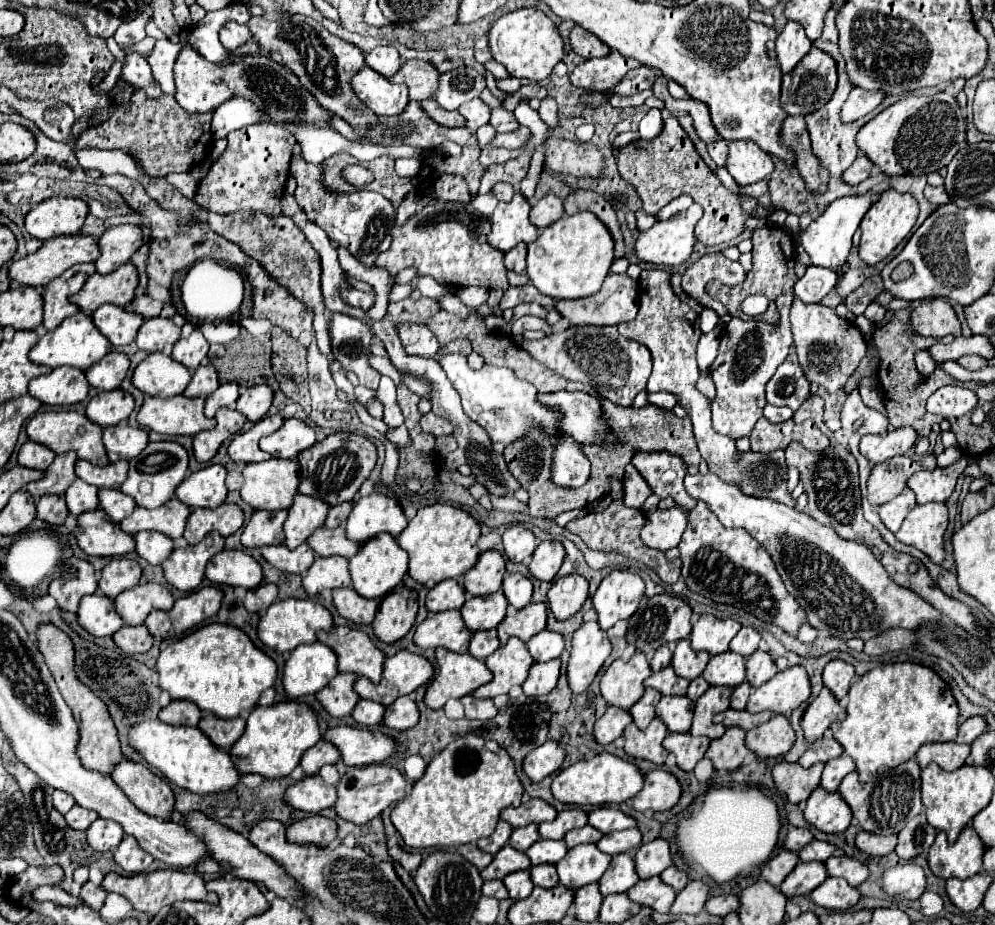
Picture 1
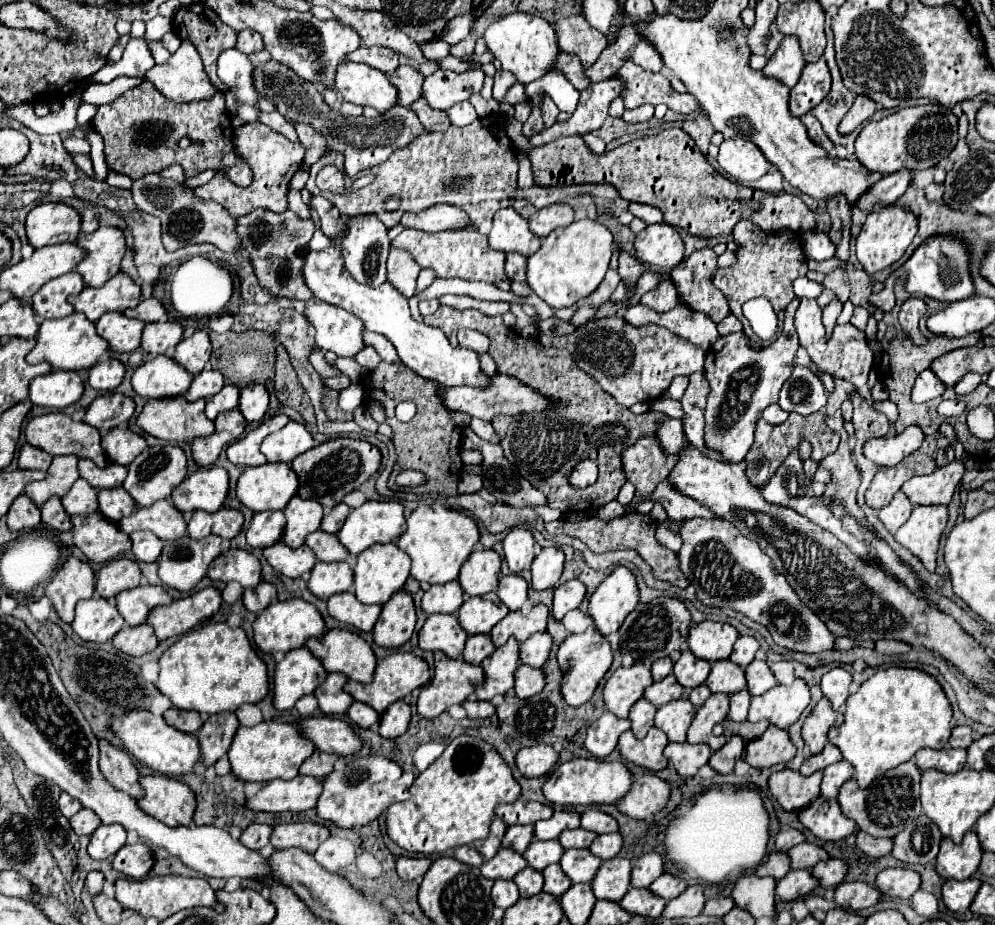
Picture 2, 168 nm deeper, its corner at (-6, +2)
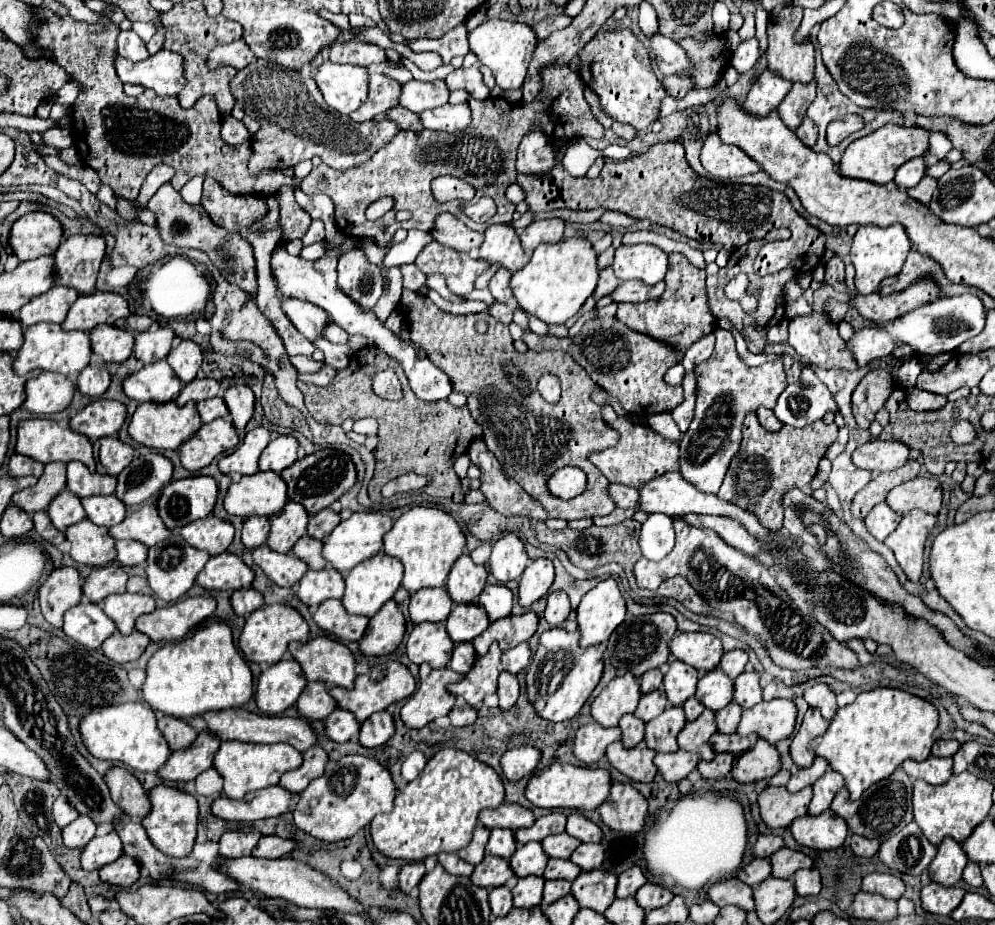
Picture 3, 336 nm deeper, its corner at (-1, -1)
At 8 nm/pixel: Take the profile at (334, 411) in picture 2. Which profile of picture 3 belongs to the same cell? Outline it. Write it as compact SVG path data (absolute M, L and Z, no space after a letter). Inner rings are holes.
M377 350L359 354L357 368L355 368L355 354L351 354L349 368L343 372L337 372L335 380L329 386L313 386L313 384L305 384L305 382L297 382L297 386L305 394L305 406L317 422L341 425L345 418L352 418L355 421L362 419L362 416L371 416L379 422L379 444L375 448L375 474L373 474L373 480L369 482L369 498L373 502L381 504L385 500L381 496L381 488L389 480L399 478L407 472L415 472L421 476L433 478L433 482L425 488L425 492L429 496L451 498L457 504L463 502L465 492L461 488L461 480L457 478L457 474L453 470L453 464L457 460L457 444L461 444L461 454L465 454L471 440L481 436L481 428L471 418L467 406L455 408L447 400L425 404L409 388L407 376L403 374L403 368L399 368L399 362ZM385 364L397 372L397 376L403 384L405 396L399 402L383 400L383 398L375 396L373 392L369 392L369 382L371 382L373 372L385 368ZM355 370L357 370L357 374L361 374L361 378L359 376L355 378ZM355 380L361 380L361 382L357 382L357 384L361 384L361 388L359 386L355 388Z

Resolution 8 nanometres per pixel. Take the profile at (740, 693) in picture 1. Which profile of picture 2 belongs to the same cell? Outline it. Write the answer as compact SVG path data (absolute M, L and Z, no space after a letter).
M748 689L732 695L732 697L730 697L730 713L728 713L728 717L730 717L732 721L744 721L746 715L748 715L750 699L752 699L752 695L748 693Z

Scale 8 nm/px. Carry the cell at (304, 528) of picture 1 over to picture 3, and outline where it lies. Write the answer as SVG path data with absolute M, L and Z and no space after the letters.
M289 500L281 512L269 516L269 522L271 522L271 530L267 536L267 546L275 552L285 554L291 552L293 544L301 536L305 536L309 514L301 508L301 504Z

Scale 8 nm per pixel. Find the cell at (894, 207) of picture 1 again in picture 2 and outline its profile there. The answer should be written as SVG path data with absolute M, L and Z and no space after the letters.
M892 203L870 211L862 225L860 235L856 237L856 257L864 265L864 271L876 273L898 261L912 243L916 231L918 231L918 217L908 209L900 209L900 203Z

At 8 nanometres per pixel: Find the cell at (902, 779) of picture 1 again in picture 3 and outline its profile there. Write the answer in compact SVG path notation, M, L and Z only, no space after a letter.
M897 768L889 778L873 784L871 788L867 788L859 800L851 802L847 788L841 788L837 792L837 796L833 798L831 810L835 814L839 814L849 830L853 834L865 836L865 838L875 838L879 842L895 836L895 832L899 832L901 828L905 828L911 820L913 820L913 812L911 812L911 794L913 794L913 780L901 770Z

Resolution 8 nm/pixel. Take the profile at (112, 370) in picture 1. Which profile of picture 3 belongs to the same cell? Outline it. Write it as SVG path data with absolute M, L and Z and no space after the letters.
M87 366L77 376L77 390L83 396L97 398L109 388L109 382L111 382L111 374L107 372L105 366L99 366L99 368L97 366Z

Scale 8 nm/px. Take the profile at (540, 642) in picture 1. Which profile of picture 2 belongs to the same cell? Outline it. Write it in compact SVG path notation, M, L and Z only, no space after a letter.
M548 631L536 633L526 643L520 645L520 659L526 665L542 667L548 661L548 657L550 657L550 649L552 649L550 633Z

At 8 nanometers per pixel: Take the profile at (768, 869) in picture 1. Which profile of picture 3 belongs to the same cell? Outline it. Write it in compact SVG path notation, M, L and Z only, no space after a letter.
M753 858L747 866L743 866L737 872L737 878L745 884L749 884L751 888L759 886L767 876L771 876L771 864L769 860L761 860L761 858Z

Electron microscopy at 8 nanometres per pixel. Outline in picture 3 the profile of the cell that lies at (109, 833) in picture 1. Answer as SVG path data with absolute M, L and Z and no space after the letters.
M109 832L107 836L95 836L81 854L81 868L83 870L99 870L105 864L117 860L123 854L123 844L117 832Z

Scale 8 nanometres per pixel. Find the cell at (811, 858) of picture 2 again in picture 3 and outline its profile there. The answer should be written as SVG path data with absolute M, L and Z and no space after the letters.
M781 848L779 852L773 852L769 856L771 862L771 876L775 878L791 878L799 868L811 868L813 860L797 850Z

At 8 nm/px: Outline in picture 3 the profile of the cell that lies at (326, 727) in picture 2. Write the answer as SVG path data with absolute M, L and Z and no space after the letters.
M231 708L223 712L205 712L201 716L205 720L205 728L219 738L221 742L239 740L239 742L259 742L259 744L273 744L273 742L289 742L299 752L315 746L315 734L311 726L303 718L287 718L287 716L263 716L253 714L243 708Z

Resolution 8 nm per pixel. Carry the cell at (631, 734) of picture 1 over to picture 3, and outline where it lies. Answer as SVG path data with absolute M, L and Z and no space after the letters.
M615 742L607 748L609 764L635 782L651 782L655 778L657 766L653 764L653 758L655 750L647 748L645 742L639 742L639 746L629 750L625 750L621 742Z

